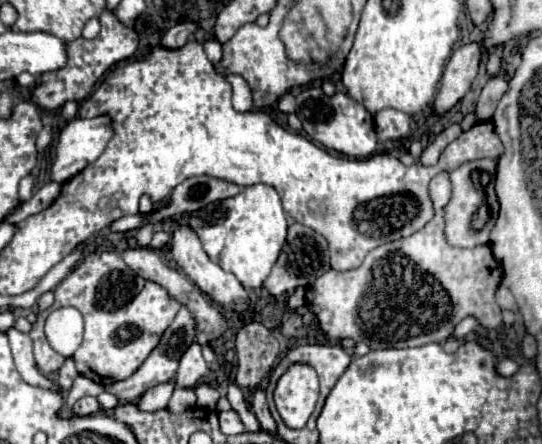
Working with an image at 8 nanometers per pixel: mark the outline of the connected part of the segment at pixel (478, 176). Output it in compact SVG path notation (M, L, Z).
M487 158L465 162L451 172L453 198L445 208L445 234L449 244L459 248L473 248L477 244L489 242L489 234L499 216L499 202L495 194L495 174L497 174L497 162Z

